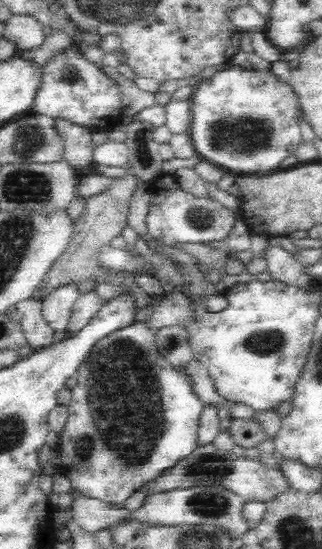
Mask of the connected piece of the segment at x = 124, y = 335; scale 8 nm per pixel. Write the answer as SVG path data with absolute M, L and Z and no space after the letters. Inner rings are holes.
M133 322L125 326L125 328L110 332L107 336L97 340L89 351L89 354L78 364L75 377L78 381L73 386L72 400L67 405L67 422L65 422L65 426L61 428L61 432L59 433L60 442L57 452L61 460L59 471L69 478L72 486L79 489L83 494L109 502L115 508L121 508L134 492L137 492L143 485L147 485L153 482L153 480L163 477L195 450L197 418L199 418L201 408L203 408L204 404L194 393L190 381L183 378L179 374L179 371L159 354L155 344L154 333L146 330L142 322Z

